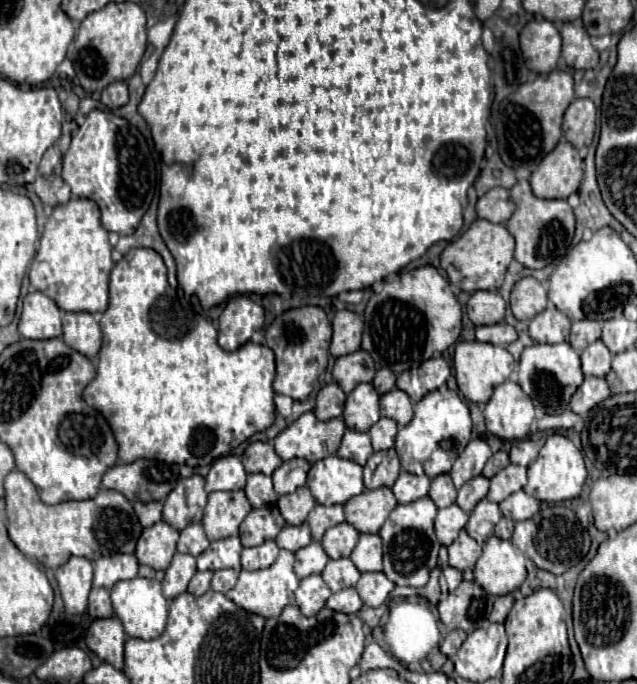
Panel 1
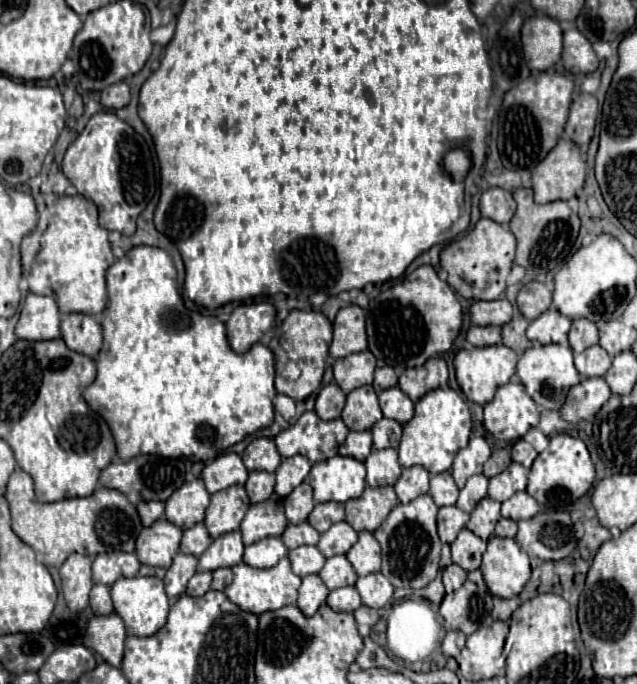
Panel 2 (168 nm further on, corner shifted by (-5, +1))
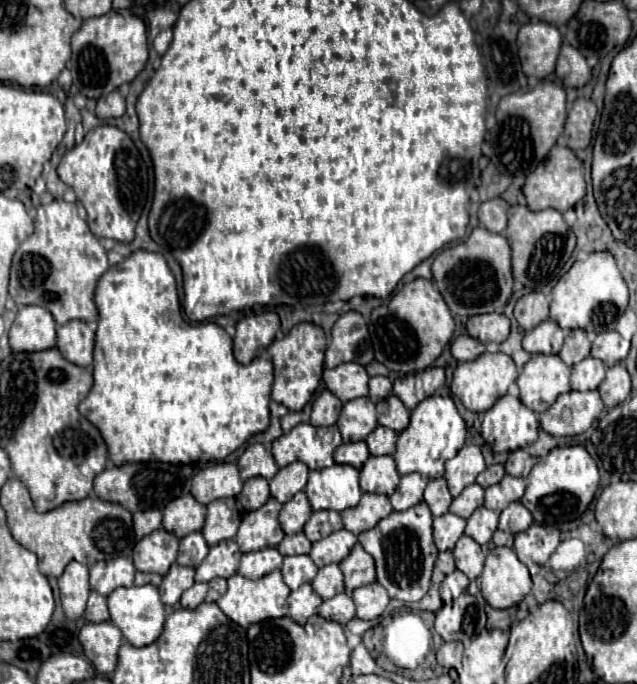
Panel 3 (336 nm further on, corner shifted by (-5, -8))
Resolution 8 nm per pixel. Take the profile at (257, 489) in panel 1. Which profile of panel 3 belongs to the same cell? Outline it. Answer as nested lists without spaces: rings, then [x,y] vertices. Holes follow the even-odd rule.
[[[262,477],[248,479],[248,481],[244,483],[242,493],[238,495],[238,501],[242,503],[242,507],[246,507],[246,511],[254,511],[254,509],[262,507],[268,499],[270,499],[268,481],[262,479]]]

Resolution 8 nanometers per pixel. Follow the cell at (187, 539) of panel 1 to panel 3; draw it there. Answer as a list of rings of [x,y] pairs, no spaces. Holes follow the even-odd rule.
[[[200,531],[180,539],[180,553],[178,553],[180,565],[198,567],[206,555],[208,555],[208,543],[204,541],[204,535]]]

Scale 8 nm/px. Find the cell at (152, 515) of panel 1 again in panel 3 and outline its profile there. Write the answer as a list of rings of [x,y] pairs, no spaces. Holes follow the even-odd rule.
[[[136,511],[134,513],[134,533],[136,537],[144,537],[150,531],[156,531],[162,525],[162,513],[160,511]]]

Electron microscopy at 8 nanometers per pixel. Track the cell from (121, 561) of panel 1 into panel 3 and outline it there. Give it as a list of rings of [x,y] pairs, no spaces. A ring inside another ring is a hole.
[[[108,559],[90,567],[90,587],[100,595],[110,595],[118,587],[130,587],[134,583],[134,573],[136,567],[132,559]]]

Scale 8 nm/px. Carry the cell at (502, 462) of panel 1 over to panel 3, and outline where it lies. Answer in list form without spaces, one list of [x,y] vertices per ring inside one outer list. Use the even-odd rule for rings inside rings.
[[[496,463],[496,465],[490,465],[490,467],[486,467],[480,475],[478,475],[478,479],[476,479],[476,483],[480,485],[480,487],[490,487],[490,485],[496,485],[498,481],[502,481],[502,477],[506,475],[506,471],[504,471],[504,465],[502,463]]]

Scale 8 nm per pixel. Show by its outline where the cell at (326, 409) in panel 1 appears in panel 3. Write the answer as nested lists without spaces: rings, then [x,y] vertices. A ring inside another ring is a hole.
[[[324,389],[314,405],[312,405],[312,417],[310,417],[310,423],[314,427],[330,427],[338,421],[338,415],[340,415],[340,409],[342,409],[342,401],[338,397],[334,397],[328,389]]]

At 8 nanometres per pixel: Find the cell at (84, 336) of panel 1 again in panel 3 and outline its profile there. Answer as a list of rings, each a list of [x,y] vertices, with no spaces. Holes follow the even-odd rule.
[[[70,321],[58,327],[58,349],[62,357],[74,365],[90,367],[94,353],[94,331],[84,321]]]

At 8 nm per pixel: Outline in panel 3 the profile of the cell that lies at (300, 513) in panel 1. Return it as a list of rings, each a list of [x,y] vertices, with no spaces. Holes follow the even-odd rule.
[[[304,491],[296,493],[280,511],[280,525],[284,529],[286,535],[294,535],[298,531],[302,531],[302,527],[306,525],[306,521],[312,515],[312,507],[310,501],[306,497]]]

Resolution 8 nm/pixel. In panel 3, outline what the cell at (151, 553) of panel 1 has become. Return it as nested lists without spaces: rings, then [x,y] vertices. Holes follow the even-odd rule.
[[[156,529],[150,535],[142,537],[134,545],[136,569],[164,577],[178,557],[178,543],[180,539],[176,535],[170,535],[166,529]]]

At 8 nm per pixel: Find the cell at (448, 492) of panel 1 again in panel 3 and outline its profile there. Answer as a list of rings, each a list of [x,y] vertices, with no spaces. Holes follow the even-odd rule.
[[[444,477],[428,481],[428,487],[424,491],[424,501],[428,503],[434,517],[448,513],[450,503],[452,503],[452,495],[448,491],[448,485],[446,485]]]

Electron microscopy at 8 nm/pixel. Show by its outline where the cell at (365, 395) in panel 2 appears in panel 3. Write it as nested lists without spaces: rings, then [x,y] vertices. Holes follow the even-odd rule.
[[[360,397],[344,403],[336,425],[342,433],[344,443],[366,439],[378,427],[374,403],[368,397]]]

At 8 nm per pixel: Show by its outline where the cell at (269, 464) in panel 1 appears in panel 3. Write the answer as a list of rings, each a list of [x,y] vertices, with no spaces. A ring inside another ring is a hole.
[[[260,443],[246,447],[242,457],[238,459],[238,467],[240,467],[240,475],[244,481],[252,479],[252,477],[272,479],[278,473],[278,465],[276,465],[272,453]]]

